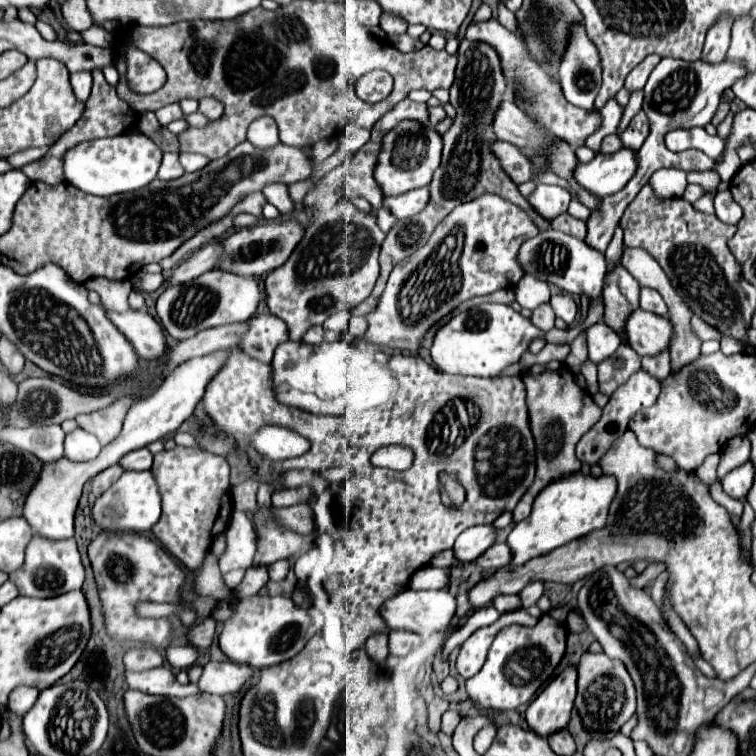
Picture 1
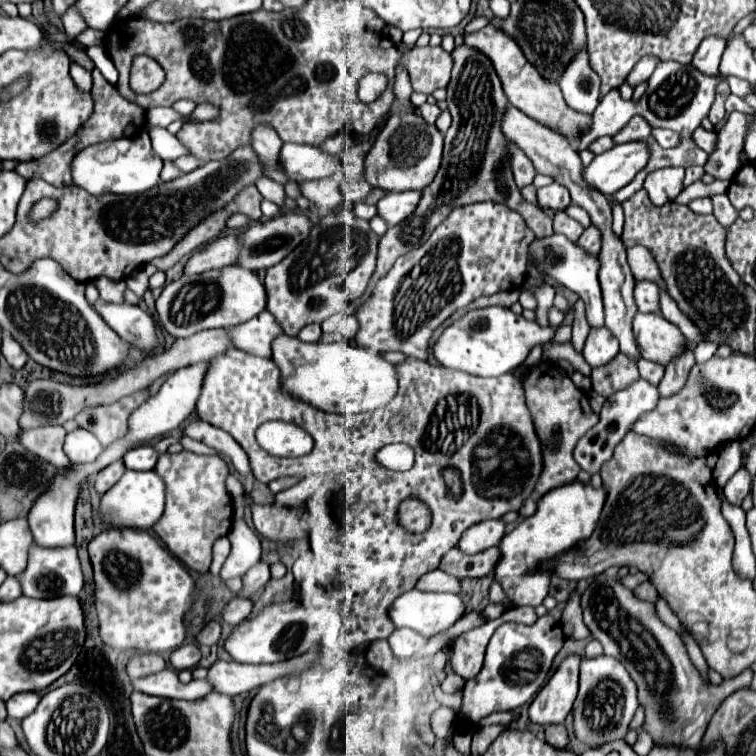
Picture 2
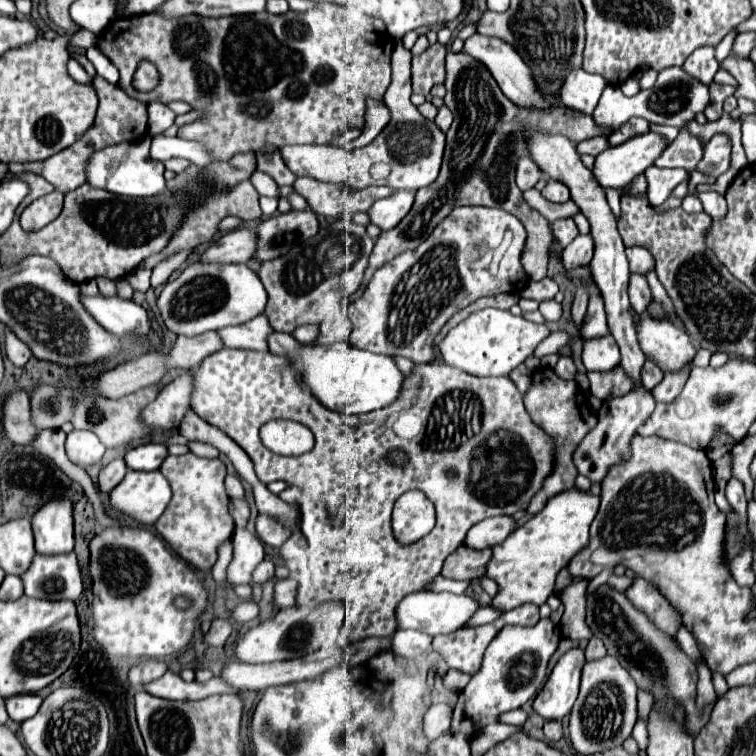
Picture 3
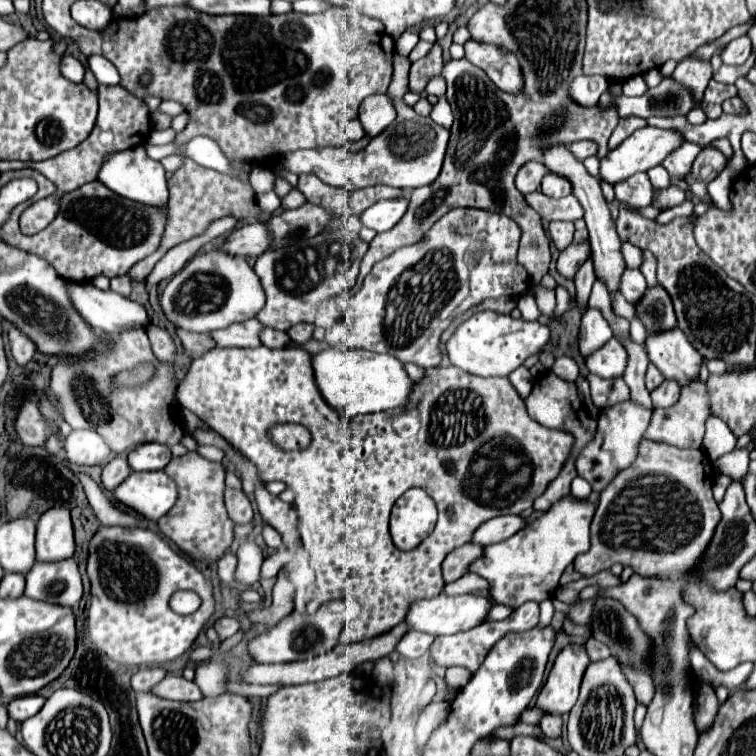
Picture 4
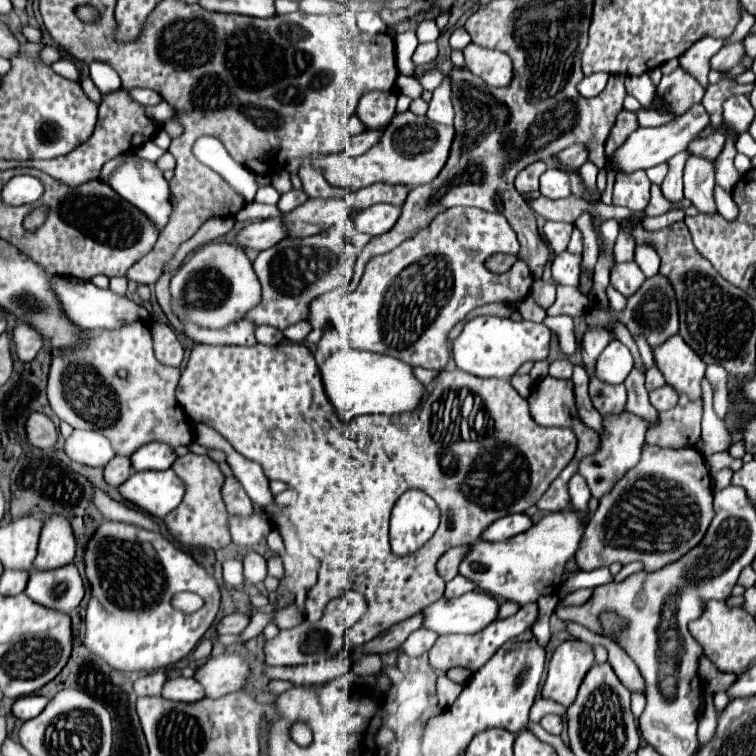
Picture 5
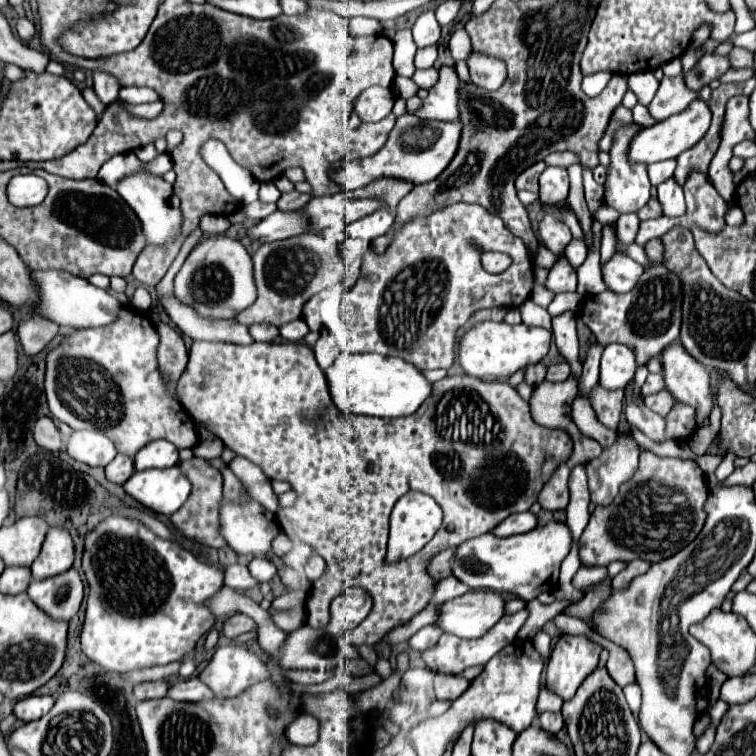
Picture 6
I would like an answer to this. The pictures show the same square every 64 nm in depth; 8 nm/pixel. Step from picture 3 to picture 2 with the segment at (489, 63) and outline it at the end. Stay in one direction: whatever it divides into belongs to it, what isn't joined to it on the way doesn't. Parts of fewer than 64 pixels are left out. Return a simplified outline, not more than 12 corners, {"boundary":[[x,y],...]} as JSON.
{"boundary":[[504,32],[464,36],[484,52],[510,104],[568,138],[590,128],[556,82]]}

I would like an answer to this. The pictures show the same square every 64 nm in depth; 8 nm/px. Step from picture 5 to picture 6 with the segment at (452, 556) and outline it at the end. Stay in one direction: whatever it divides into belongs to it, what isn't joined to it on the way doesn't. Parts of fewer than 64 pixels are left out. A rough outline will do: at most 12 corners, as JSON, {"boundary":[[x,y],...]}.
{"boundary":[[442,550],[428,564],[428,574],[436,580],[450,576],[454,550]]}

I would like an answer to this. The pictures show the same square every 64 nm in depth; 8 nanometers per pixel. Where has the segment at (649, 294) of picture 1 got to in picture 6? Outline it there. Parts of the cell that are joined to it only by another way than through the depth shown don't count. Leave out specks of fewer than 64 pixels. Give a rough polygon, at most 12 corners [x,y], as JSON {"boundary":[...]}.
{"boundary":[[624,254],[602,264],[604,284],[628,292],[642,266]]}

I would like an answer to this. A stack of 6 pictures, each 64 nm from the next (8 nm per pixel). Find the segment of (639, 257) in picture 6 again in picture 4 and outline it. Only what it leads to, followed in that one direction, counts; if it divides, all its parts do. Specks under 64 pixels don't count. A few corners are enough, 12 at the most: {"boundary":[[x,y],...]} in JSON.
{"boundary":[[642,250],[640,264],[646,282],[654,286],[656,280],[656,256]]}

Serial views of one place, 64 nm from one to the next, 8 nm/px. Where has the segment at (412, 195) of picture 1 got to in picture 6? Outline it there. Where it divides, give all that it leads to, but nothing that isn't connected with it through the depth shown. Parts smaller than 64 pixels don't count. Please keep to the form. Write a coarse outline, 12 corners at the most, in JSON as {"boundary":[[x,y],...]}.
{"boundary":[[386,210],[374,212],[348,224],[350,238],[370,244],[384,236],[394,216]]}

